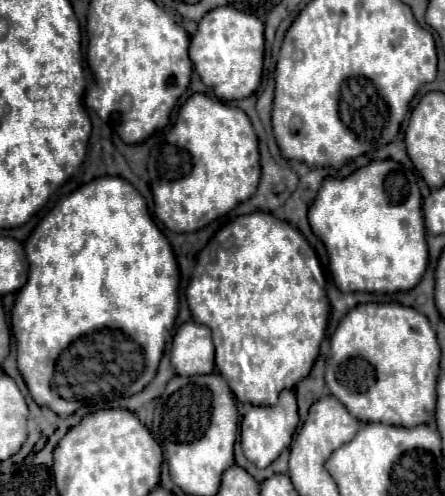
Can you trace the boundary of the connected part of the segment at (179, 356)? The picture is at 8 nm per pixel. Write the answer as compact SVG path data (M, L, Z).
M192 320L182 324L172 340L170 362L176 368L176 374L210 374L214 370L214 344L210 328Z

